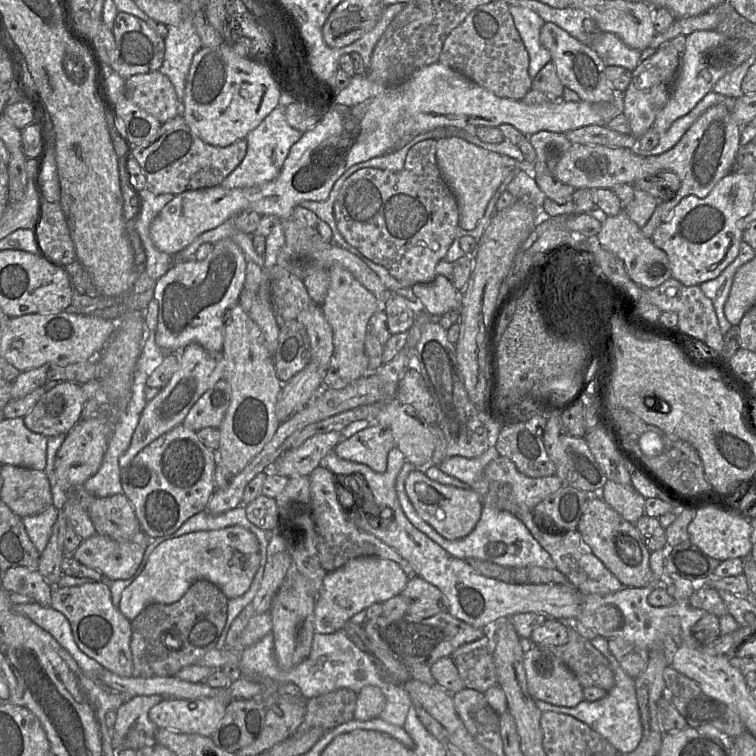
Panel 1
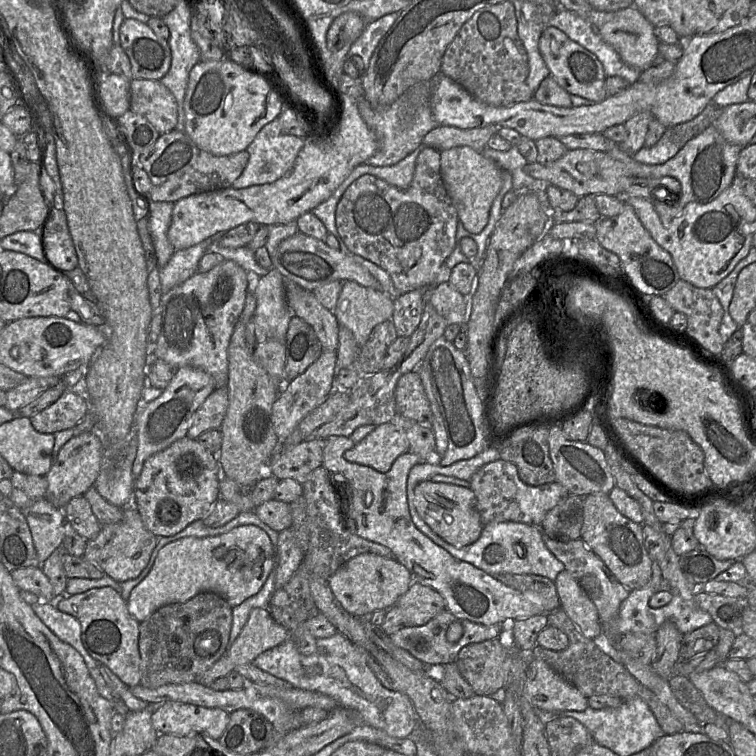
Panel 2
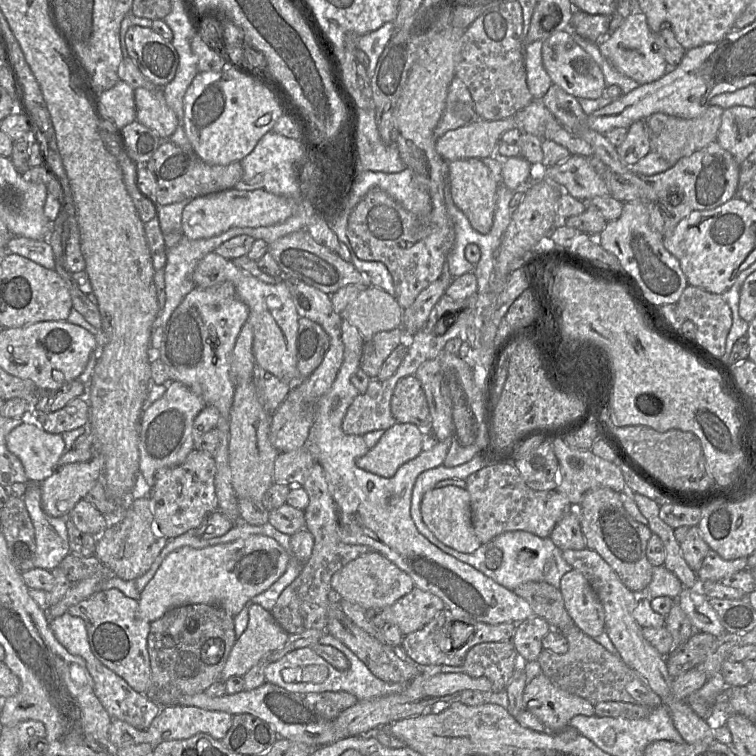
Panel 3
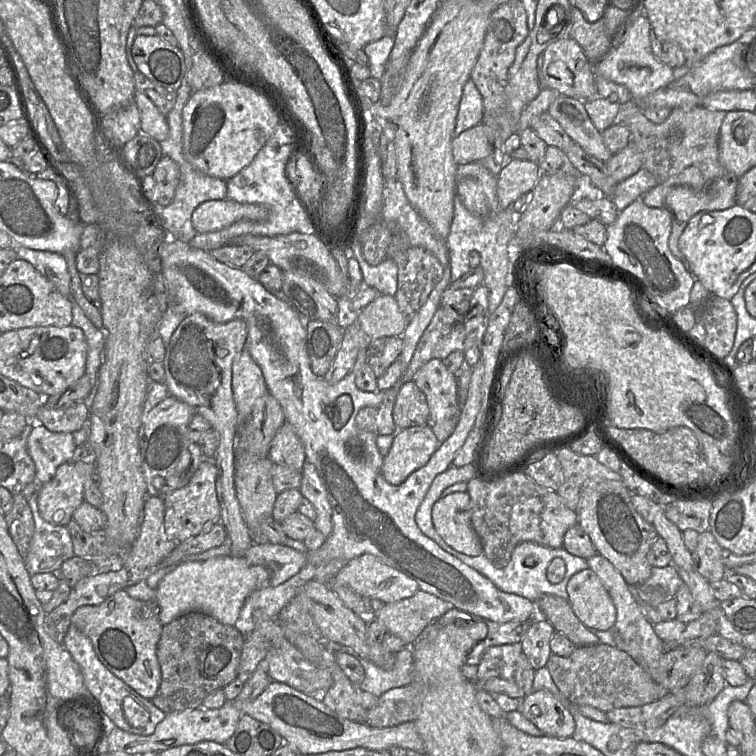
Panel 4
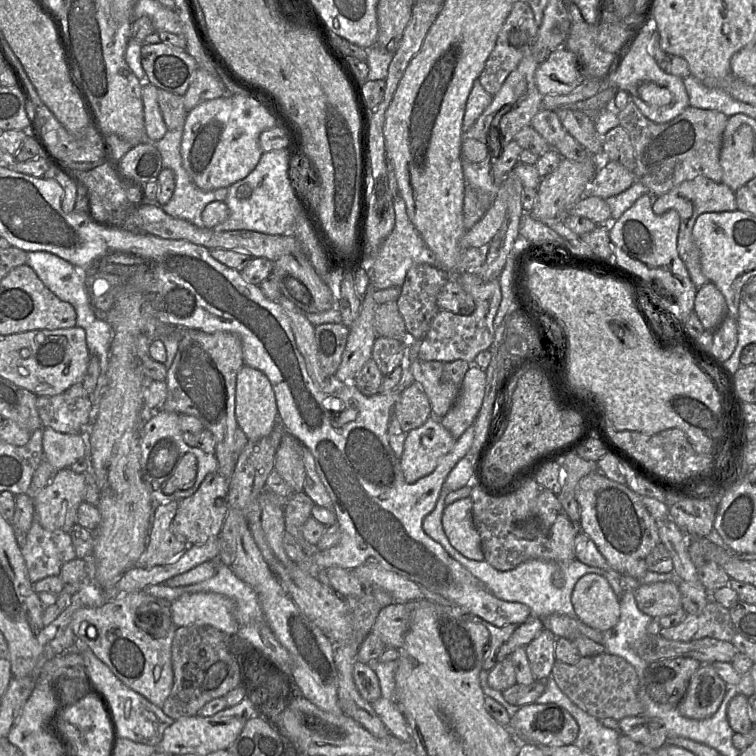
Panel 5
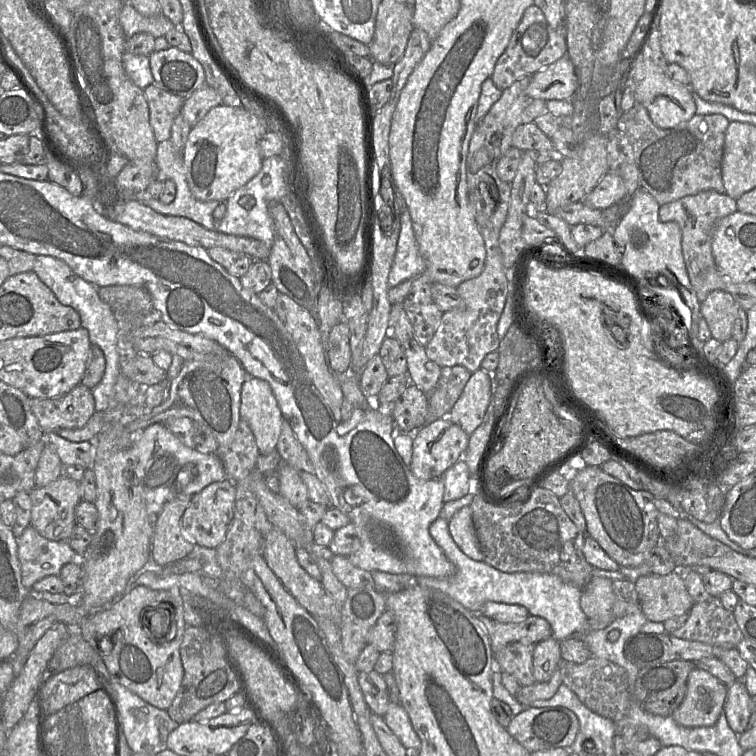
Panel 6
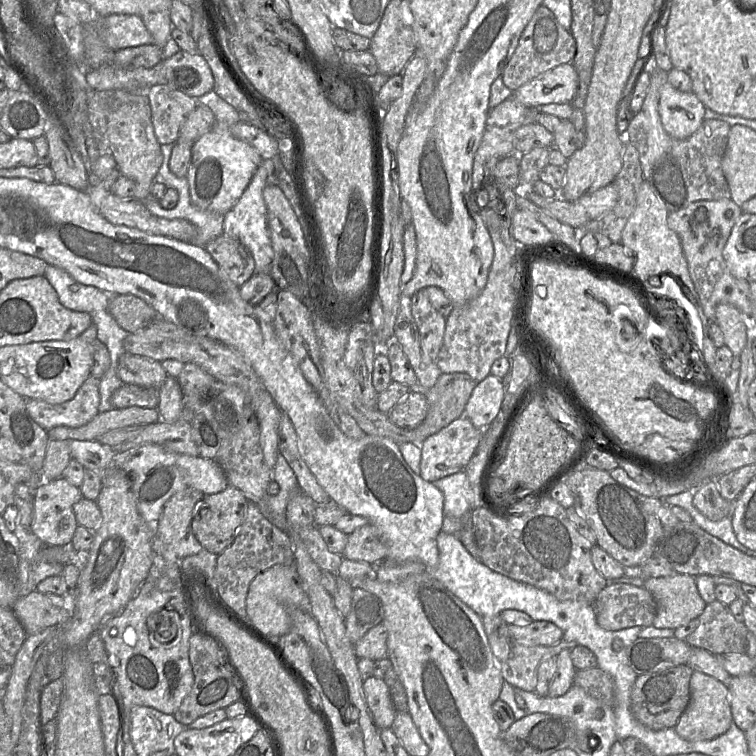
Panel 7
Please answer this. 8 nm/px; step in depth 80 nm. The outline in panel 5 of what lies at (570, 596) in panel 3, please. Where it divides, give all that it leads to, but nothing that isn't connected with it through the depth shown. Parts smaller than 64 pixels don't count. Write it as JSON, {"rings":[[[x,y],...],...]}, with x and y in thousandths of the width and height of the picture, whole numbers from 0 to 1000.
{"rings":[[[796,761],[770,762],[761,772],[755,795],[762,816],[787,833],[800,836],[819,821],[819,790]]]}

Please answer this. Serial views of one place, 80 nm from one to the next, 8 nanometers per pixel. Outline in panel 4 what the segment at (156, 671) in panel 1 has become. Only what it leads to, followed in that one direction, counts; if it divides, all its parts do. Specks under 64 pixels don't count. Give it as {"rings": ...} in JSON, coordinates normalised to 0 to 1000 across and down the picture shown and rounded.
{"rings":[[[265,810],[243,812],[217,827],[208,854],[213,903],[201,930],[220,944],[269,935],[269,927],[276,917],[296,911],[315,896],[323,849],[324,841],[311,828],[295,825]]]}

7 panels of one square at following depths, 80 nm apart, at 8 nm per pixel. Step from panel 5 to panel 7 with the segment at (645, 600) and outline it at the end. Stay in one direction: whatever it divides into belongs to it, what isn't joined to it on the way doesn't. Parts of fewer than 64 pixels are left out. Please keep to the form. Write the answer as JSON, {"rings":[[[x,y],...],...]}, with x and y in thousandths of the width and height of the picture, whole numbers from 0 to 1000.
{"rings":[[[892,758],[882,763],[853,766],[849,775],[862,786],[869,800],[864,823],[866,831],[893,833],[922,819],[935,800],[922,780],[918,762]]]}

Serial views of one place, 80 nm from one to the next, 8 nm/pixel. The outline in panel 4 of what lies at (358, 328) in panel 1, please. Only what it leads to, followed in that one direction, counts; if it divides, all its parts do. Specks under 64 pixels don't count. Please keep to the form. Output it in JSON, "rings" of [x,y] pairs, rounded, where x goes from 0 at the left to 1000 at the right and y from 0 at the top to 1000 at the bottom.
{"rings":[[[507,388],[472,414],[471,426],[487,448],[532,444],[538,429],[522,393]]]}

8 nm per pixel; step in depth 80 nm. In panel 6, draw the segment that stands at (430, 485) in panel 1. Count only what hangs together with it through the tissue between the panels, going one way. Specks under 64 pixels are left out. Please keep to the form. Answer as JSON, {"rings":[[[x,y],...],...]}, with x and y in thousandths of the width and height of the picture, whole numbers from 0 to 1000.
{"rings":[[[622,669],[611,671],[597,684],[593,689],[593,701],[601,717],[616,735],[628,742],[640,741],[624,690]]]}

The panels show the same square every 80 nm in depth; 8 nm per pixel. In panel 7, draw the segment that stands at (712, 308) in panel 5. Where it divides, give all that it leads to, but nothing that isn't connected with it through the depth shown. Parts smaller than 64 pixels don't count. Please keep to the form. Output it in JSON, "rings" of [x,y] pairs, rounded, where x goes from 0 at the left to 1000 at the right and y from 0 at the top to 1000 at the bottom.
{"rings":[[[951,402],[946,410],[946,427],[958,444],[959,456],[978,472],[988,452],[988,435],[979,413],[964,402]]]}

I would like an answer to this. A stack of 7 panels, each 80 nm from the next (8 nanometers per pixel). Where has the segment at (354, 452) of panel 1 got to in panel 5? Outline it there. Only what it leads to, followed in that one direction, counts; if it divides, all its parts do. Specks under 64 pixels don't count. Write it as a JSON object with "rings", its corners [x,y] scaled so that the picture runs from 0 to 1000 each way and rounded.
{"rings":[[[573,549],[558,563],[541,570],[528,606],[536,636],[544,640],[571,626],[603,582]]]}

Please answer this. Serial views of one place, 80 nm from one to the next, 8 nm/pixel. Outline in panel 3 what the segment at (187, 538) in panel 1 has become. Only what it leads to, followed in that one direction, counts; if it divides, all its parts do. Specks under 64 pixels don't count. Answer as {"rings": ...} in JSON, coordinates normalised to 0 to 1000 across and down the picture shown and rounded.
{"rings":[[[345,706],[265,726],[241,724],[218,737],[201,767],[187,782],[183,794],[185,810],[192,820],[202,823],[233,803],[278,799],[295,804],[311,816],[332,791],[352,782],[378,757],[386,738],[384,729],[377,728],[365,714]]]}

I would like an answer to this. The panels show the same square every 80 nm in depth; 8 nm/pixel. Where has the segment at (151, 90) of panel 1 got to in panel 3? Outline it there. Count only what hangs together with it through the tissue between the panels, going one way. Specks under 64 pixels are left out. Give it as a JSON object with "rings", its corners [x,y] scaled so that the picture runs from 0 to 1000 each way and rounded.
{"rings":[[[192,116],[177,118],[180,157],[188,165],[204,172],[214,185],[224,185],[234,168],[234,155],[221,139],[216,126],[216,116],[200,120]]]}

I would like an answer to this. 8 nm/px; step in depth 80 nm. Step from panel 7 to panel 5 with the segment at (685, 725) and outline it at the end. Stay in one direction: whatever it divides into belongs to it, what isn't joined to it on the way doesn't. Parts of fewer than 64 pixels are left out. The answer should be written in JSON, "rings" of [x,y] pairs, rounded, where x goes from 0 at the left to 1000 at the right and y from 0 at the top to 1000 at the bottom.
{"rings":[[[940,877],[927,878],[913,897],[905,922],[896,933],[898,943],[913,951],[934,951],[950,939],[962,911],[960,903],[947,890]]]}

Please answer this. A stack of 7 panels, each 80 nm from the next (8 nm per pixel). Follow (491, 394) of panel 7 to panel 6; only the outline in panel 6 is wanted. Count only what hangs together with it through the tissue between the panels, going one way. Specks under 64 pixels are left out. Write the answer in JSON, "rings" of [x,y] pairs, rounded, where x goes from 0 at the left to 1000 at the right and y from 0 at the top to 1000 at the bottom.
{"rings":[[[636,487],[626,492],[604,532],[583,554],[595,556],[623,575],[639,558],[649,530],[649,495]]]}

